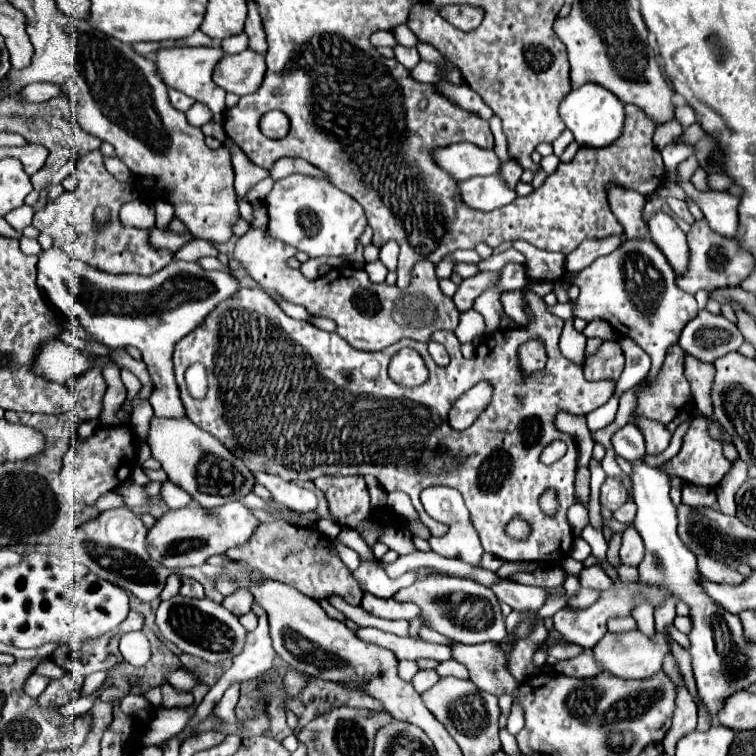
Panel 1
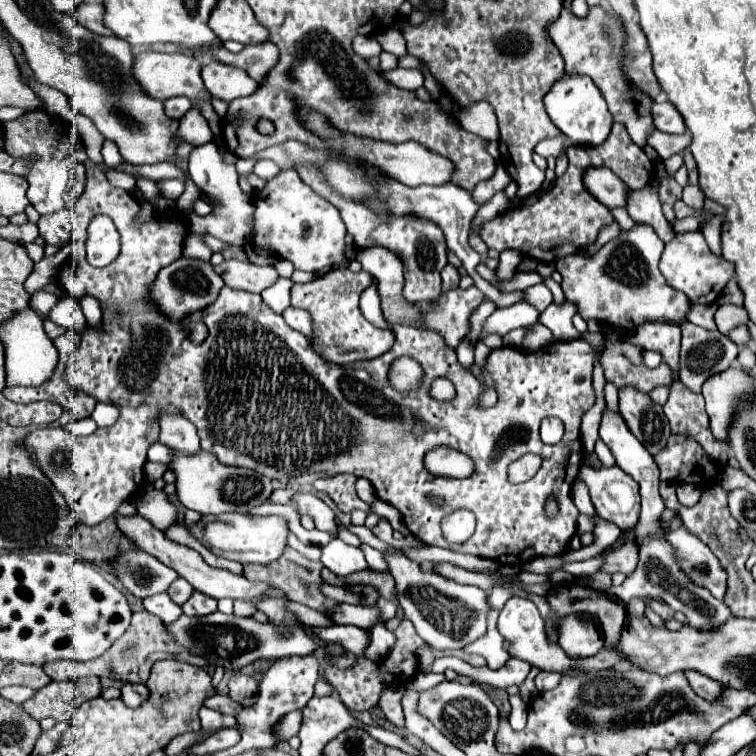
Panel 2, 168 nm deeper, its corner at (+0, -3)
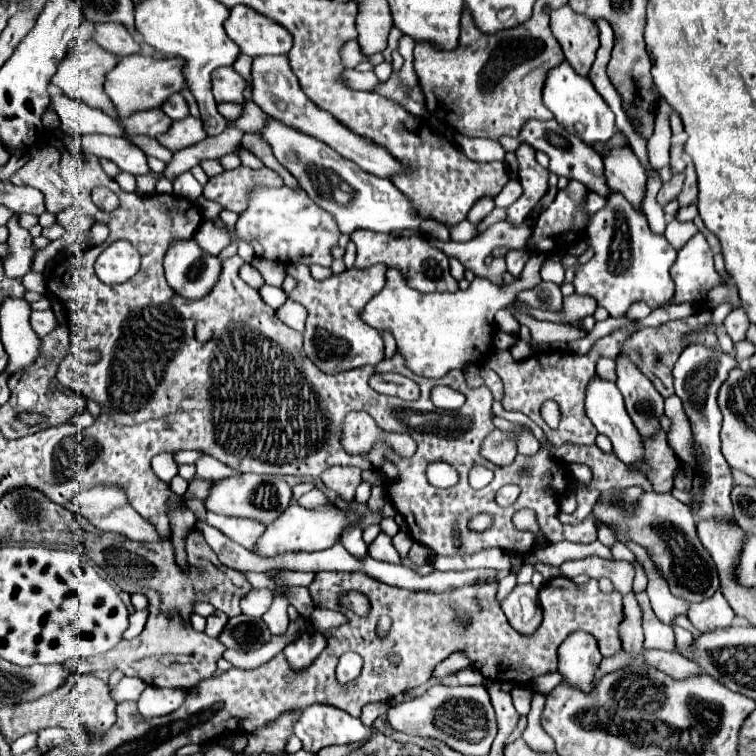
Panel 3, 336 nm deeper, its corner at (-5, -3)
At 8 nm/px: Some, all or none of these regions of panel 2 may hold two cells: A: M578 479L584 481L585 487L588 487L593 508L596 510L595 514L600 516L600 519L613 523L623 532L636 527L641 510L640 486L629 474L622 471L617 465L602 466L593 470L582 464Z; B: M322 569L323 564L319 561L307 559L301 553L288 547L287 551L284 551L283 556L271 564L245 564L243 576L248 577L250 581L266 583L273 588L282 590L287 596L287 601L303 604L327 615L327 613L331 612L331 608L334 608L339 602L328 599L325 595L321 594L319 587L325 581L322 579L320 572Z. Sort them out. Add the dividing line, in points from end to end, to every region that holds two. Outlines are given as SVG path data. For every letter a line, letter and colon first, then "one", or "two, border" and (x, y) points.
A: one
B: one

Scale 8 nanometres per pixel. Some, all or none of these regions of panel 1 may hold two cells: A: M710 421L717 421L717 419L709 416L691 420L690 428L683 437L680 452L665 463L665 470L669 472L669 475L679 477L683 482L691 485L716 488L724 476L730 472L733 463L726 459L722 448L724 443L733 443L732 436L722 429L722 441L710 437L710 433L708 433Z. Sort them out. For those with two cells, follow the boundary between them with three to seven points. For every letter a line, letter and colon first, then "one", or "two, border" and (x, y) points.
A: one

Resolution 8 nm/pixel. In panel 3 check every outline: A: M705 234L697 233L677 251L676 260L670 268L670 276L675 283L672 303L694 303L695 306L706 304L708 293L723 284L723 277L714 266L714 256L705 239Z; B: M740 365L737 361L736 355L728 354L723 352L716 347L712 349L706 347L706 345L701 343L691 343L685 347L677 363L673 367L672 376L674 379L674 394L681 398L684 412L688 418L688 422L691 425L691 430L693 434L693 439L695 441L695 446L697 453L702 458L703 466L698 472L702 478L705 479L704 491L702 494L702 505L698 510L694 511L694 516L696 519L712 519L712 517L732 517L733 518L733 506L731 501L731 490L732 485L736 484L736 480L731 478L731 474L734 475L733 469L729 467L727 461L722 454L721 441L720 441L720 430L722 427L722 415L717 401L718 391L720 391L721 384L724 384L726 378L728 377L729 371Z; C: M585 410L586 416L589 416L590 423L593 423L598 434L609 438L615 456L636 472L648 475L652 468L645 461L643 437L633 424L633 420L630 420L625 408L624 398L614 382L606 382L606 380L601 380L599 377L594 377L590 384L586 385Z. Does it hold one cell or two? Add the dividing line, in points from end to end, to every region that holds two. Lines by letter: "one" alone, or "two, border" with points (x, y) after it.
A: one
B: one
C: one

